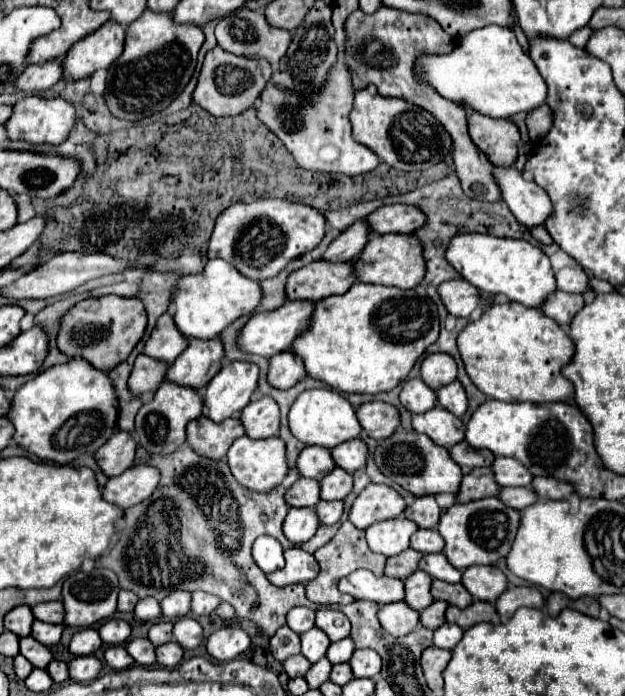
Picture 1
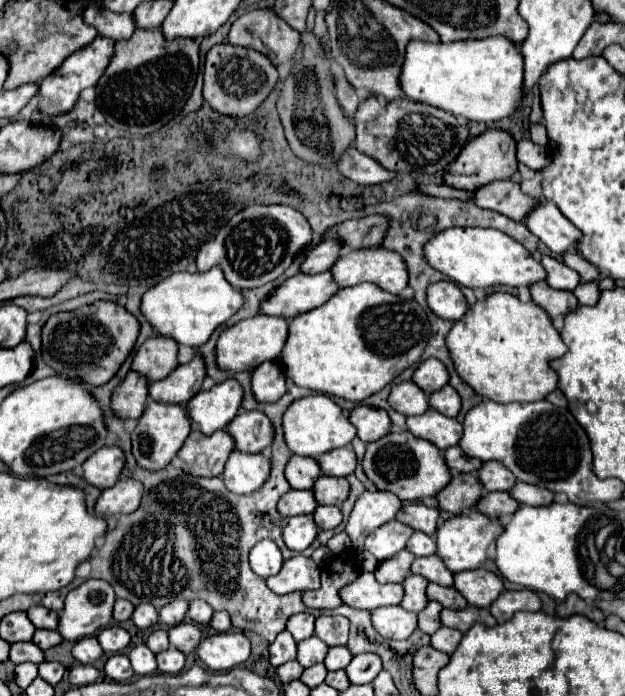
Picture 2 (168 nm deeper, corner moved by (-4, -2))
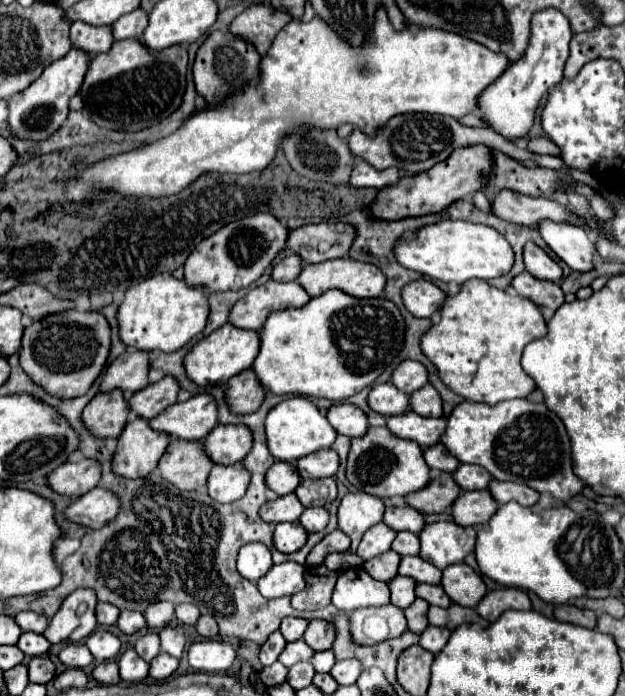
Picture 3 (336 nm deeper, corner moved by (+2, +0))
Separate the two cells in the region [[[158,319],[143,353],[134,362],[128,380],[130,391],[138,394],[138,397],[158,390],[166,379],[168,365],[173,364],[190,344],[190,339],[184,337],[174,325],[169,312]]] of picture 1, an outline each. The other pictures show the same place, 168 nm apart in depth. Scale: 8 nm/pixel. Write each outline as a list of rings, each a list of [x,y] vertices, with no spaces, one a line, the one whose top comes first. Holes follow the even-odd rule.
[[[165,312],[158,319],[142,352],[150,358],[159,359],[170,365],[187,348],[190,339],[178,331],[169,312]]]
[[[145,353],[139,354],[134,363],[128,380],[130,391],[138,394],[138,397],[155,393],[166,379],[168,364],[159,359],[150,358]]]

